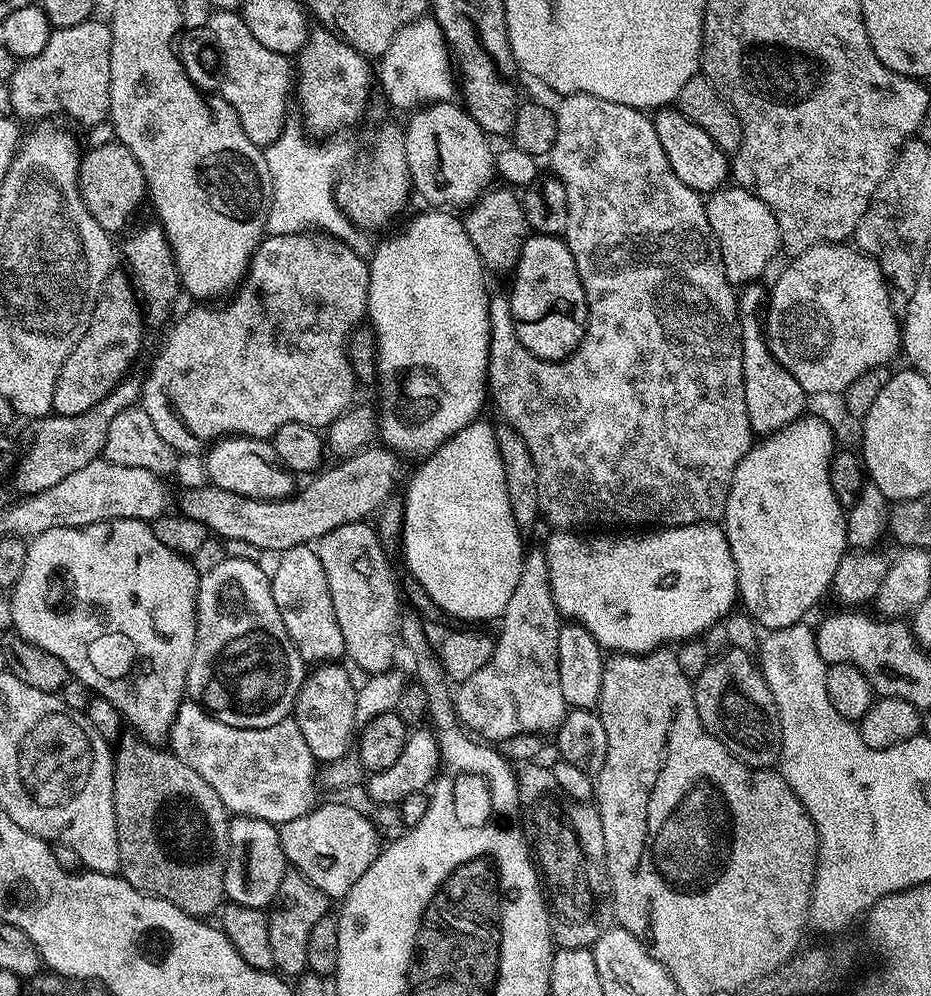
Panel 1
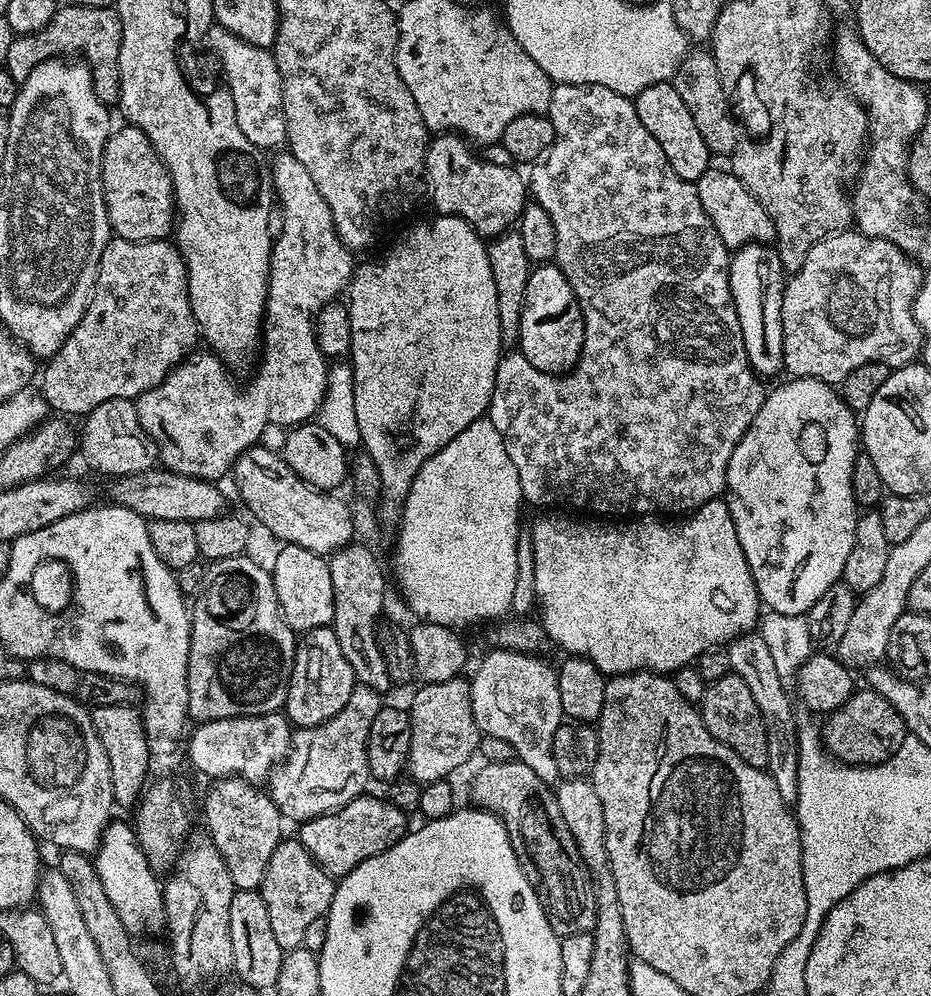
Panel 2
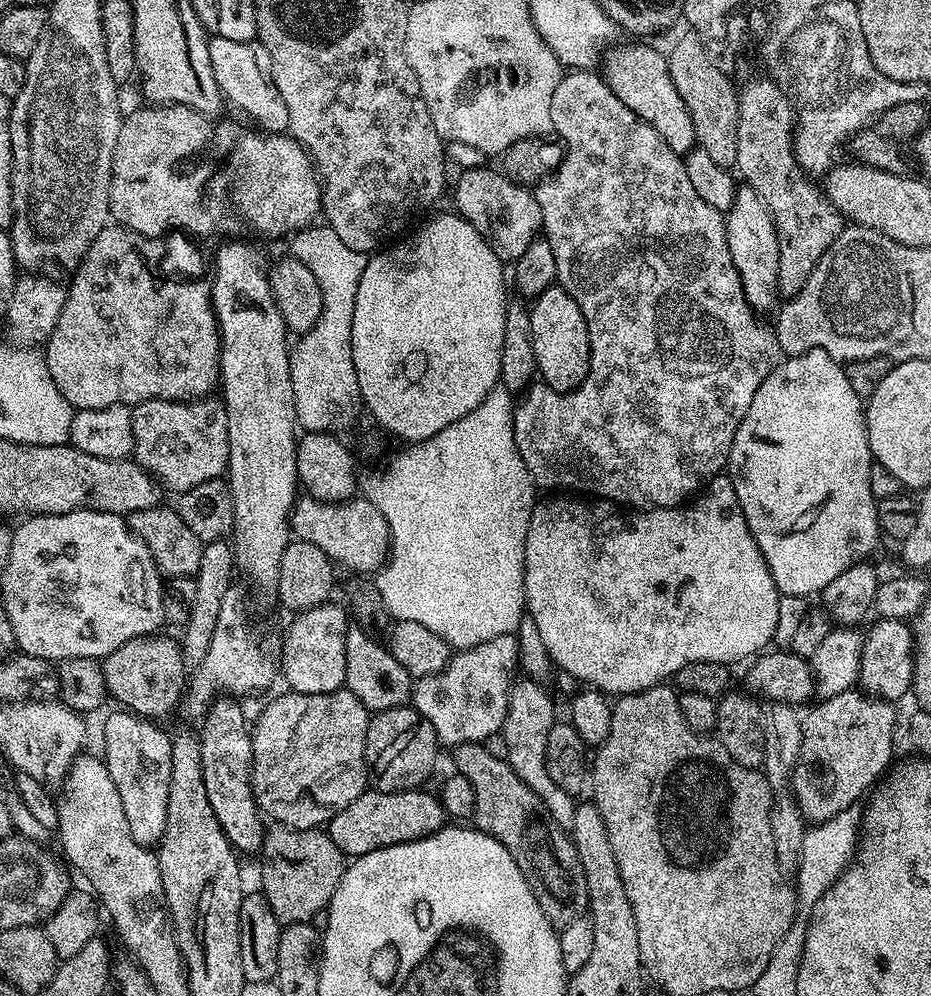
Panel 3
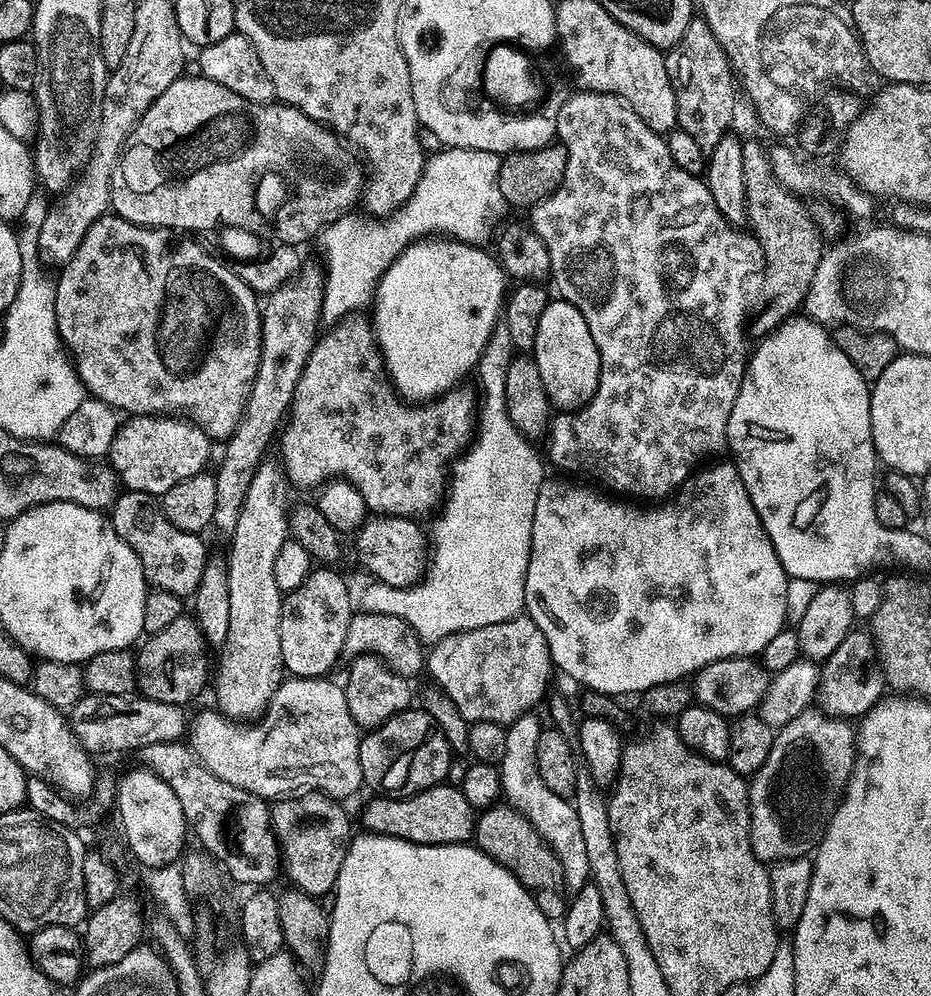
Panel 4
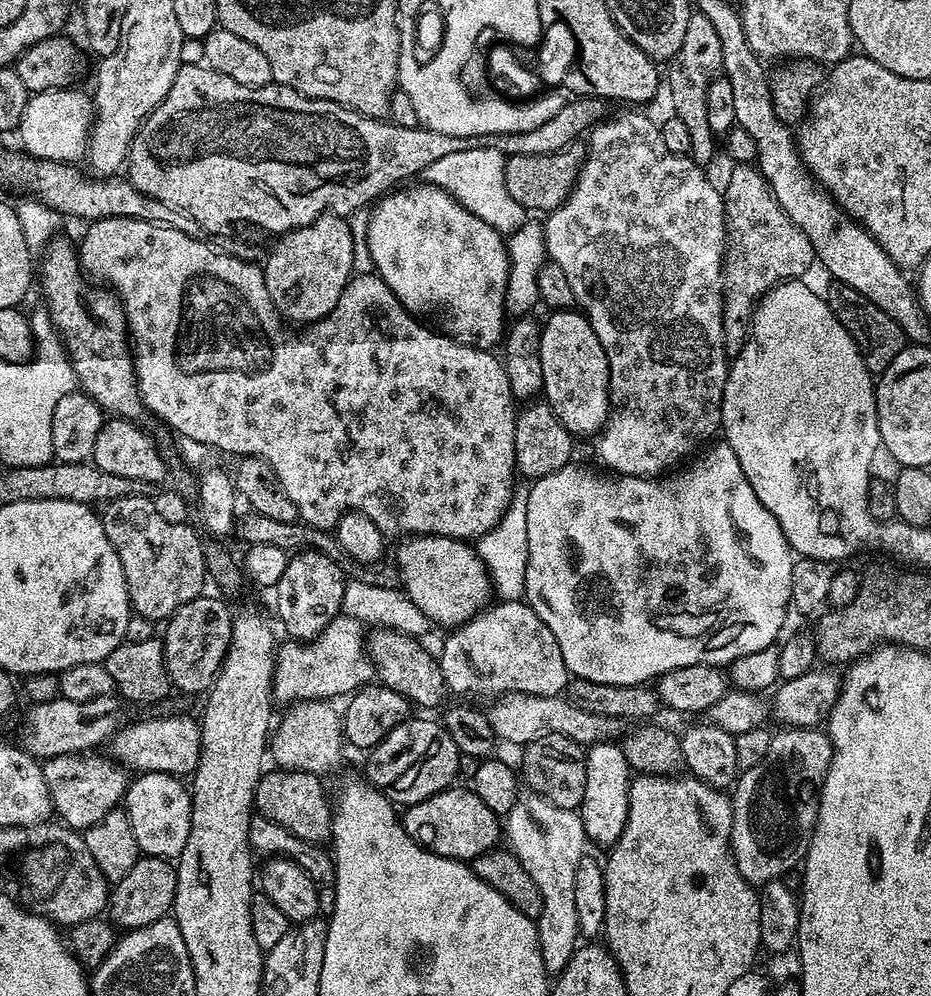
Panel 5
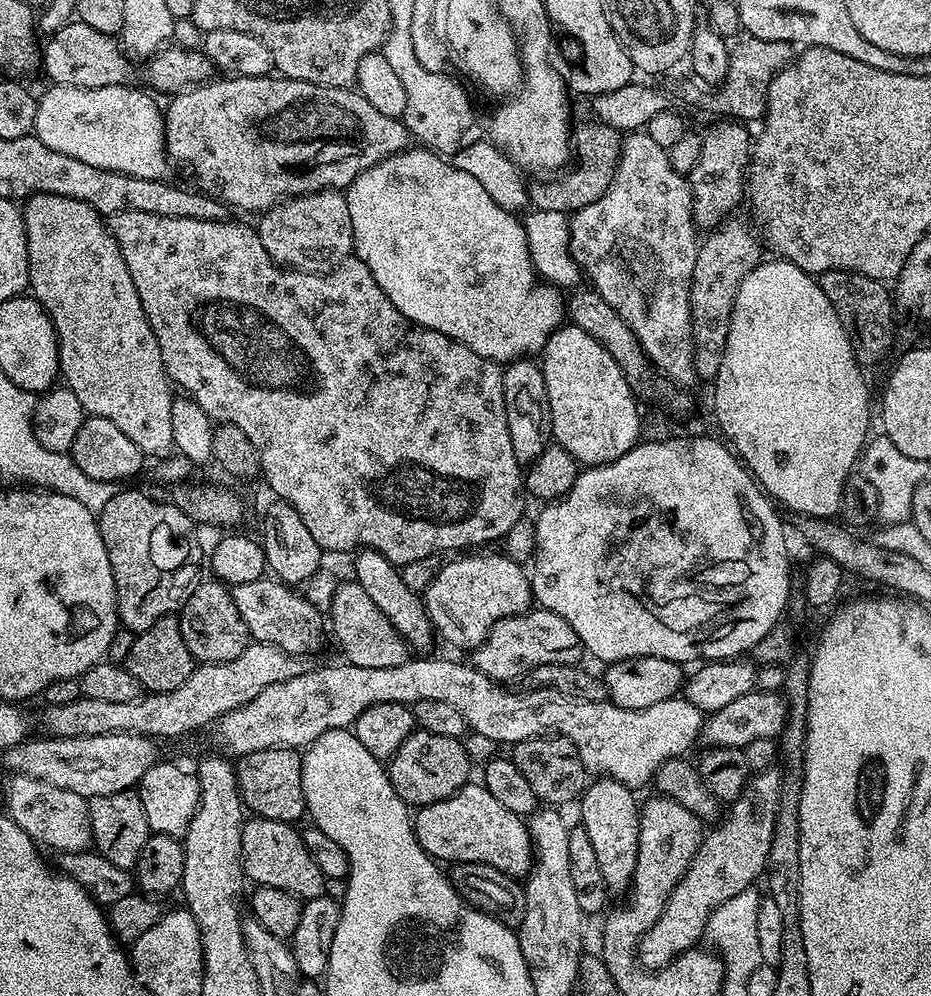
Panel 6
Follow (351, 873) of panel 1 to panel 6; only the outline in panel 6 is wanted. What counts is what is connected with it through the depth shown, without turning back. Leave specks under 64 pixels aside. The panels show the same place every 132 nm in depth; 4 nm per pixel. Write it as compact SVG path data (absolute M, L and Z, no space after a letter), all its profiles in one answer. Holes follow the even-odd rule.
M466 783L457 792L450 794L450 798L423 805L415 813L414 827L416 841L437 862L478 862L494 866L494 870L502 870L502 874L517 878L527 877L532 870L532 835L528 832L525 817L506 810L506 806L497 802L494 794L490 794L483 783Z

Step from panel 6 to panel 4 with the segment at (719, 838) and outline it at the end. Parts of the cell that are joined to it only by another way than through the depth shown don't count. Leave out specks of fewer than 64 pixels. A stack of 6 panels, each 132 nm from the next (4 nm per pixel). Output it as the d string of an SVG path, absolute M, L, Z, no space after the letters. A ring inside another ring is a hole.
M809 710L773 735L770 754L748 785L750 842L759 860L808 856L824 837L856 765L857 729L848 724L845 717Z

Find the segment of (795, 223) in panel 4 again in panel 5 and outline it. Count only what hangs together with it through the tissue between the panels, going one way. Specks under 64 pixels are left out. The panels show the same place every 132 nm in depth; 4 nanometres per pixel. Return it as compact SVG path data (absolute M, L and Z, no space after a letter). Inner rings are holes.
M737 163L733 168L728 185L723 185L722 188L724 210L730 225L730 247L726 252L722 277L724 281L724 349L732 358L739 354L748 340L748 333L752 326L752 313L755 312L760 297L765 296L776 285L783 284L785 280L803 277L803 272L816 260L814 250L810 246L810 238L806 238L806 234L802 234L802 230L798 230L798 226L790 222L786 210L778 206L772 187L760 173L759 167L751 163Z

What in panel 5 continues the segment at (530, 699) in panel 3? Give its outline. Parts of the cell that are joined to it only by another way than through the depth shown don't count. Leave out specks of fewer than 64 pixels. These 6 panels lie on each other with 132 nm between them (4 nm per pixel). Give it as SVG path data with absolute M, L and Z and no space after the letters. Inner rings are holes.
M524 790L514 802L514 810L510 810L503 821L502 832L507 847L522 862L530 878L534 878L538 894L542 894L542 910L535 917L542 962L549 974L559 974L576 953L581 939L578 909L574 906L574 870L586 854L580 813L571 808L554 806L554 802L542 798L537 792Z

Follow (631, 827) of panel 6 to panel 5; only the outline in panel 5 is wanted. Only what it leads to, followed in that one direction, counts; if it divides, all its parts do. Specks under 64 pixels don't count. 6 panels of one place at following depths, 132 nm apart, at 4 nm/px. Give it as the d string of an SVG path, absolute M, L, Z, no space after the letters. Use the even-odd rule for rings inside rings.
M611 739L591 745L586 752L586 794L579 806L585 837L596 844L611 846L618 842L626 826L628 791L634 779L632 767L626 762L626 754L619 743Z

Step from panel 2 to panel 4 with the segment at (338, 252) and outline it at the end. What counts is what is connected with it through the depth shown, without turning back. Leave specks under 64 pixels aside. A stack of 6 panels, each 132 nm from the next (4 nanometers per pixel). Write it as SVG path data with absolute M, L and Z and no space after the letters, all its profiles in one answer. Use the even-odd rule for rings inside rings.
M136 414L125 419L112 443L110 463L120 477L123 487L130 492L145 492L153 498L160 498L172 486L191 476L203 473L209 466L214 441L197 424L187 418L177 418L172 414Z

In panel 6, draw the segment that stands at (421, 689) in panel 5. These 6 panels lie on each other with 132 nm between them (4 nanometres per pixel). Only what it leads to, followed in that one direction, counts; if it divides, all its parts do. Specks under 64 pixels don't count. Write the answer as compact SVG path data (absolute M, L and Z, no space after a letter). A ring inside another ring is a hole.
M355 582L341 583L333 596L330 609L330 632L336 635L340 648L344 651L343 659L354 666L367 668L385 668L386 666L402 666L410 659L410 645L394 630L394 626L374 606L374 601L362 586Z

